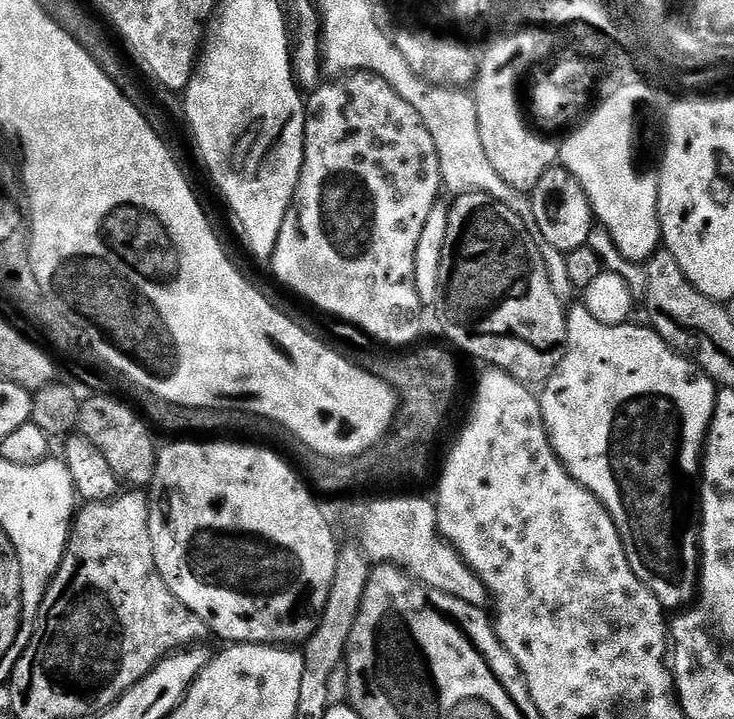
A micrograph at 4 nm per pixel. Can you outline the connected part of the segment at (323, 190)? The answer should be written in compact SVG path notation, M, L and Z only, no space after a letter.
M350 72L339 78L332 78L329 84L321 83L306 100L302 174L298 178L292 205L286 214L286 222L282 222L282 230L278 234L276 249L270 261L273 274L290 291L297 292L302 299L309 300L314 307L321 308L322 311L329 312L330 315L337 316L338 319L345 320L356 328L361 328L368 336L373 336L384 344L415 345L417 343L415 340L420 336L422 305L414 278L414 254L418 254L418 238L422 238L426 218L441 199L443 183L438 162L438 146L434 146L434 138L430 130L426 130L426 122L422 122L418 110L414 110L414 106L410 106L410 102L406 102L402 94L394 91L390 82L386 82L381 76L375 76L372 72Z

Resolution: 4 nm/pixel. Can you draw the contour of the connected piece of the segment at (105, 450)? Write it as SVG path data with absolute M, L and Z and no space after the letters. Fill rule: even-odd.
M96 394L80 405L78 432L90 442L94 442L94 446L98 446L102 458L106 458L106 463L110 470L114 470L121 485L128 484L124 486L140 490L151 485L154 478L158 443L156 444L155 438L152 437L153 429L146 423L145 417L133 408L127 408L122 401L115 400L112 396Z

